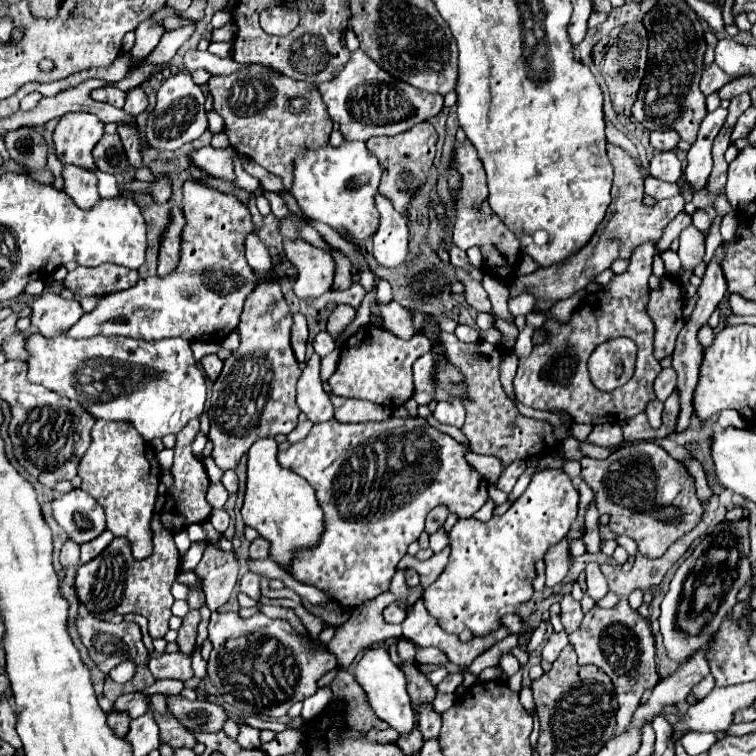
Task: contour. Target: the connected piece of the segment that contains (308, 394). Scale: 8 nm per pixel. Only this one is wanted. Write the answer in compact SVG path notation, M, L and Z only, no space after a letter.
M312 354L306 362L306 368L302 370L302 376L296 384L296 400L300 410L308 416L312 422L326 422L334 418L334 410L330 404L328 394L322 388L320 380L320 356Z

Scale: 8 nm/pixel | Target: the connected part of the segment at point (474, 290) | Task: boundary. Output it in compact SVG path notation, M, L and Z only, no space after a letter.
M458 270L458 278L464 282L466 286L466 302L476 308L478 312L492 312L490 308L490 300L488 300L488 294L484 292L482 284L472 280L464 270Z

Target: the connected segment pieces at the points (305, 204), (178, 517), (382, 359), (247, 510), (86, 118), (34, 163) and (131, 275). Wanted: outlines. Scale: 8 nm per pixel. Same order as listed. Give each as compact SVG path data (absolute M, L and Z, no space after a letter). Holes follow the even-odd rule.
M342 142L340 146L310 148L300 152L294 160L294 182L290 194L296 198L298 208L304 218L290 212L290 216L280 220L282 238L296 240L298 232L312 222L322 222L332 226L342 238L350 238L358 248L364 246L368 238L376 234L380 224L380 214L376 212L374 194L378 190L382 168L378 158L366 150L364 142Z
M190 420L178 434L176 434L176 446L174 446L174 464L170 468L174 476L174 488L168 490L166 494L166 504L164 504L164 514L162 522L168 530L180 530L186 528L192 522L204 522L210 516L210 504L206 502L206 490L210 486L206 470L202 462L192 454L192 440L196 438L200 430L200 420ZM168 512L168 514L166 514Z
M366 324L344 342L338 368L328 384L338 396L370 400L382 408L396 410L412 398L412 364L426 352L430 352L430 340L426 336L414 334L410 340L404 340L380 326Z
M262 438L252 444L248 450L246 476L242 520L246 526L256 528L258 534L270 542L270 558L280 566L288 566L296 548L308 548L320 540L324 520L314 488L296 472L280 466L278 444L274 438Z
M90 112L64 114L52 134L56 156L62 164L76 164L94 170L92 148L104 134L104 122Z
M16 128L4 134L4 144L18 164L26 164L28 174L38 182L52 182L52 174L46 174L46 142L34 128Z
M100 264L96 268L76 268L68 272L64 284L76 296L106 296L118 290L126 290L138 282L138 272L120 268L118 264Z

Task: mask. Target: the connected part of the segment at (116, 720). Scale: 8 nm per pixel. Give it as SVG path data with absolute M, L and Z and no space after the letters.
M110 712L108 714L108 726L116 732L116 736L126 736L128 724L130 724L130 716L124 716L124 712Z

